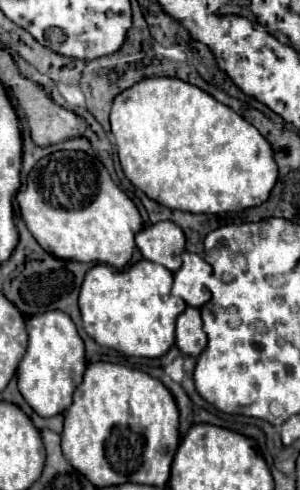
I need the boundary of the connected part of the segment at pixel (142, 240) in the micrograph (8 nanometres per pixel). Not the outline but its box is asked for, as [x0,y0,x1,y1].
[135,221,185,273]

